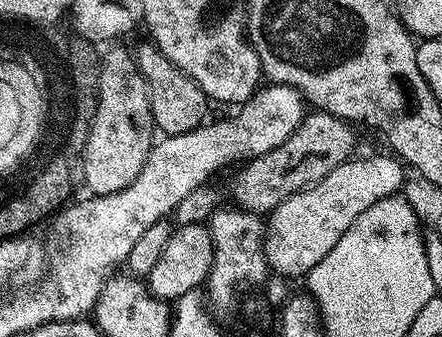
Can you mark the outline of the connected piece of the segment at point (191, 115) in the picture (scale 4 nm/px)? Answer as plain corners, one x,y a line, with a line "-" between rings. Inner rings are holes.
145,43
139,46
138,52
136,48
133,57
138,63
140,74
146,83
155,129
166,136
179,136
195,132
207,119
207,89
201,88
192,77
184,74
184,70
180,70
175,64
168,62
168,58
164,58
162,51
154,47
153,43

